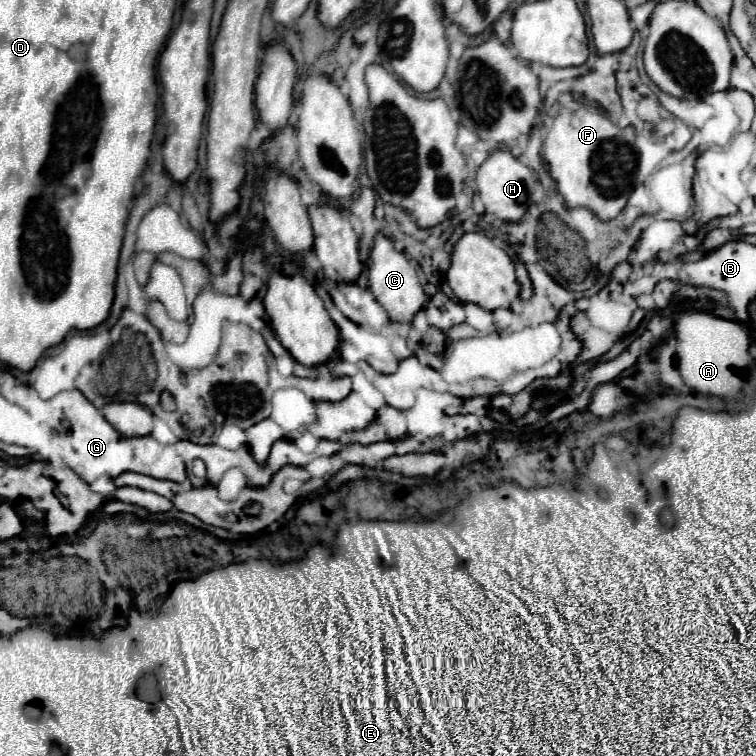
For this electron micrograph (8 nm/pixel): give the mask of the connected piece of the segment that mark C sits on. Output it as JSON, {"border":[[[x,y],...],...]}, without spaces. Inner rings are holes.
{"border":[[[383,233],[375,235],[375,243],[369,255],[367,269],[369,269],[369,289],[373,291],[375,299],[383,305],[383,309],[389,313],[389,317],[401,323],[411,321],[413,315],[423,307],[427,297],[423,293],[415,267],[409,263],[409,259],[401,251],[393,247],[393,241],[385,237]]]}

